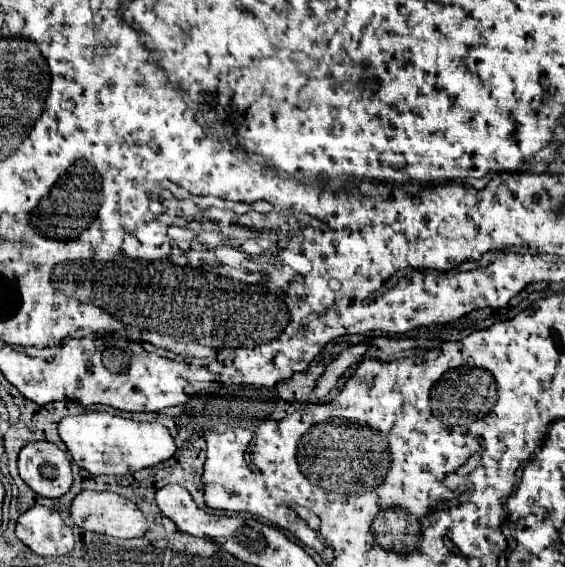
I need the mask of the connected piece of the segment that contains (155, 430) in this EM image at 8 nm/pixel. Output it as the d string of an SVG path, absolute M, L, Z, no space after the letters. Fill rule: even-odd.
M105 411L69 415L59 423L59 435L67 445L73 461L93 475L127 475L153 467L175 455L175 441L161 423L137 423Z

